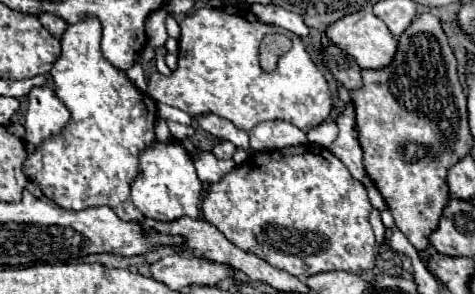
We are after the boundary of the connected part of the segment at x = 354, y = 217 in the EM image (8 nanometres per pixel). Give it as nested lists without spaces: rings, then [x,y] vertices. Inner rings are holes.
[[[314,144],[256,152],[224,178],[212,182],[202,200],[204,220],[214,224],[232,244],[244,252],[260,256],[270,266],[276,266],[296,278],[330,270],[360,274],[362,270],[374,268],[378,248],[374,248],[376,238],[368,222],[370,210],[372,204],[362,182],[350,178],[346,166],[342,166],[342,162],[338,162],[330,150]]]

